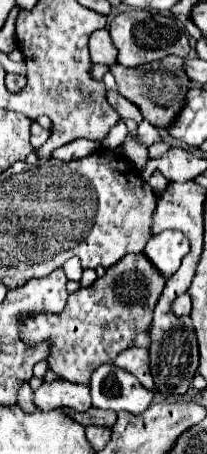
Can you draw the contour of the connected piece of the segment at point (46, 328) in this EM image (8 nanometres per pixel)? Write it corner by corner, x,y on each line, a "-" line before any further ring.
142,253
126,255
122,263
106,269
106,275
96,279
90,289
78,289
72,293
62,315
36,313
24,317
20,321
20,339
26,343
54,339
48,359
50,369
70,383
88,385
92,371
104,363
112,363
120,351
150,345
148,327
164,283
162,275
150,267
150,261
146,261

